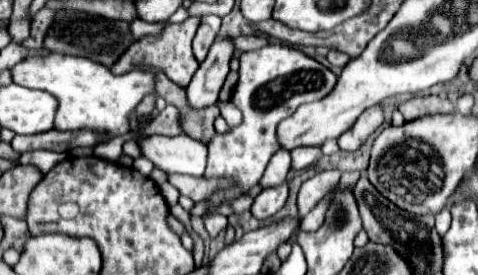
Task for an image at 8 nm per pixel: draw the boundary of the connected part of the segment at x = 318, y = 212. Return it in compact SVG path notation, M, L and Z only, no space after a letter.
M323 198L323 200L313 208L313 212L309 212L309 214L301 220L299 226L301 232L315 232L321 227L323 218L325 218L327 212L327 204L329 204L329 200Z

